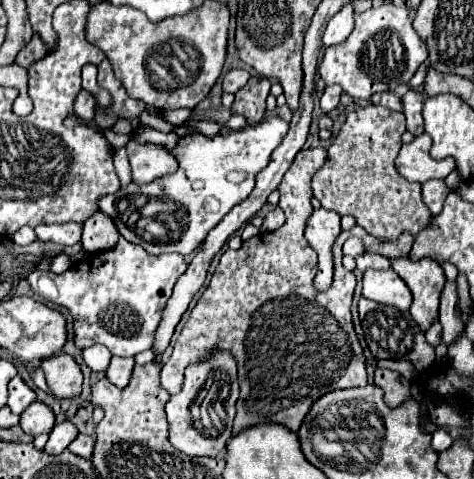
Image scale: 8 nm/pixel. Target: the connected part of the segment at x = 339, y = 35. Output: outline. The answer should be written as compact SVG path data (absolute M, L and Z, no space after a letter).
M349 1L339 13L335 13L329 19L327 29L323 33L323 45L329 47L329 45L343 43L351 35L353 27L355 27L355 11L353 11L353 3Z

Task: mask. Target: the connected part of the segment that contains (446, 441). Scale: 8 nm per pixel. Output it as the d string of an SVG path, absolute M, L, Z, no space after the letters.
M437 427L437 431L435 431L431 437L433 437L433 439L431 439L431 445L433 445L433 449L435 449L437 453L448 449L453 442L452 437L443 427Z

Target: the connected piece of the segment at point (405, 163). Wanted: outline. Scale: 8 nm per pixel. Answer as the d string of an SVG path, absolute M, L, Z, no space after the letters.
M427 133L415 137L411 143L405 143L395 159L395 169L407 181L425 183L429 179L445 179L453 169L455 161L443 159L435 161L429 155L431 137Z

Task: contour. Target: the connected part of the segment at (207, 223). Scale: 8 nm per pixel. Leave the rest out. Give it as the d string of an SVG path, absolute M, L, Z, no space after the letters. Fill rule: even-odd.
M269 117L261 123L213 139L203 135L179 137L177 145L169 149L179 163L177 173L159 177L147 185L135 185L131 181L117 193L101 197L99 211L113 219L115 227L127 241L141 245L147 253L189 255L237 203L251 195L255 175L269 163L273 149L283 141L287 131L287 121L281 117ZM159 203L163 211L157 211Z

